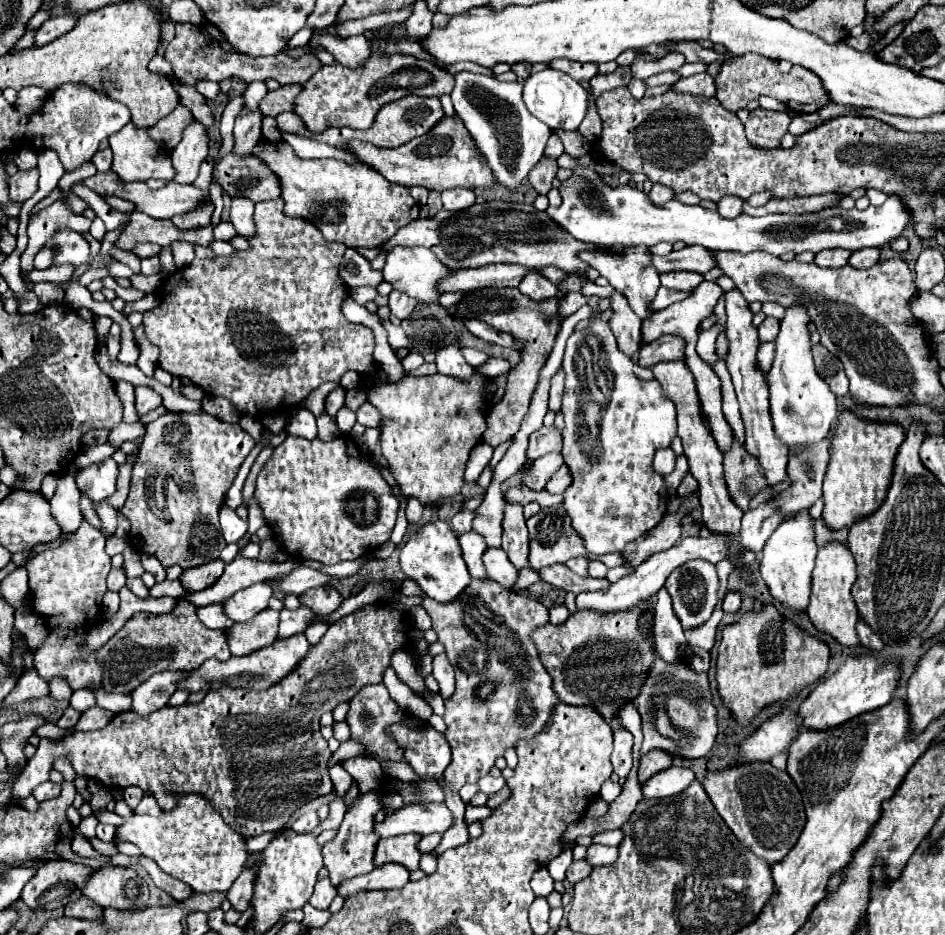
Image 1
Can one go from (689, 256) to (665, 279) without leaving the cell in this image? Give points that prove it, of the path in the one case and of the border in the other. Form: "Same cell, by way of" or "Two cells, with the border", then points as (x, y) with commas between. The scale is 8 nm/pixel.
Two cells, with the border (659, 274), (674, 271), (691, 271), (703, 275)

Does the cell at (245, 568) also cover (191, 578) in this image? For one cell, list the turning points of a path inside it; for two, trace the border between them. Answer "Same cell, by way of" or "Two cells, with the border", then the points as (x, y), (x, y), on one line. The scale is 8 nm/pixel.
Two cells, with the border (187, 592), (202, 591), (202, 589), (207, 589), (208, 587), (210, 587), (210, 585), (213, 585), (222, 576), (222, 573), (225, 569), (225, 564)

